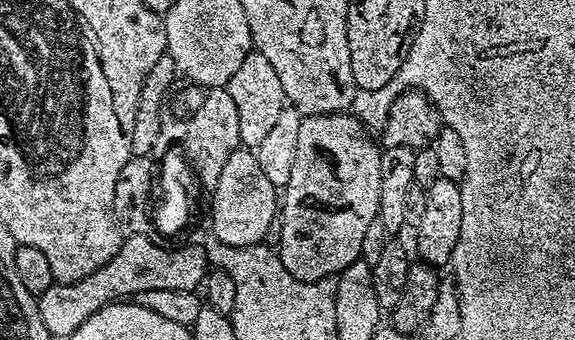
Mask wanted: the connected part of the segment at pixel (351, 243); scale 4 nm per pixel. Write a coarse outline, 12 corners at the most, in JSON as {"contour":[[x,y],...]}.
{"contour":[[343,111],[305,115],[278,211],[303,283],[360,259],[381,148]]}

